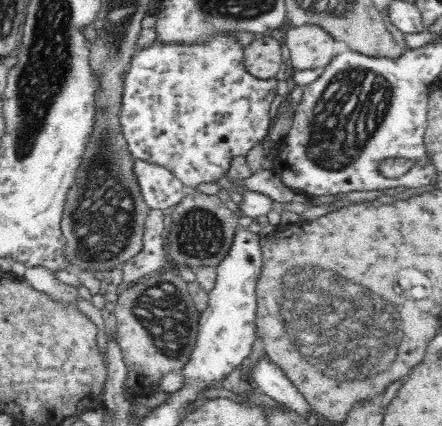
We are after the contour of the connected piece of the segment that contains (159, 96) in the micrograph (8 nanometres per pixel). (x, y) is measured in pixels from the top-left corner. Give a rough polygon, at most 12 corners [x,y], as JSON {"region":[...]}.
{"region":[[153,42],[123,76],[128,152],[187,190],[267,142],[277,78],[243,46]]}

